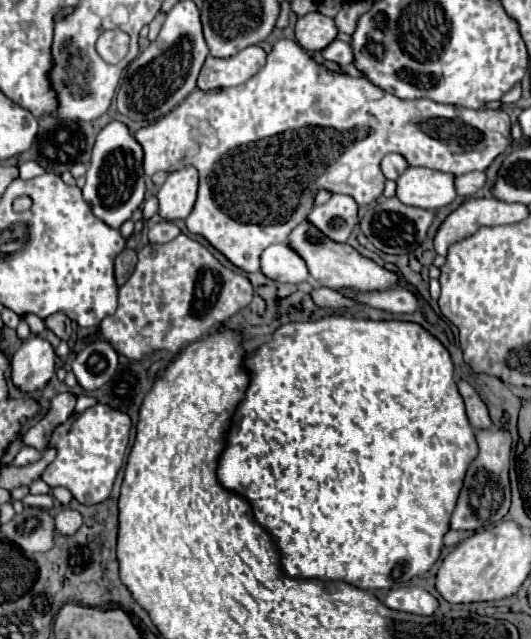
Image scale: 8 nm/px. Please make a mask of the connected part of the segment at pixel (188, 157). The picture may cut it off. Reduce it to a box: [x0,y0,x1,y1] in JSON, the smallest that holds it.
[135,39,513,273]

